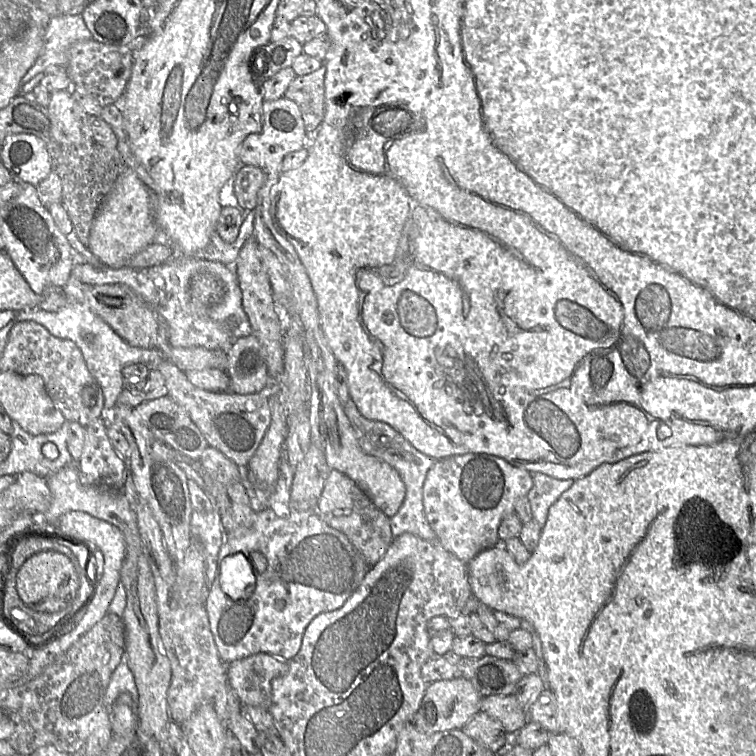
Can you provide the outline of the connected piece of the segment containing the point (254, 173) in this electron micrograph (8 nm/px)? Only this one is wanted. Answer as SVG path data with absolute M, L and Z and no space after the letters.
M240 165L233 177L233 192L237 207L243 211L254 210L257 204L257 194L265 181L263 170L257 166Z

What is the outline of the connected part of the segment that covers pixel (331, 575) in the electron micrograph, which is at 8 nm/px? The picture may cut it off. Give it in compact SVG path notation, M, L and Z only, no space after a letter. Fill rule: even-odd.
M270 508L255 512L252 524L245 524L225 534L218 553L218 563L235 553L243 553L248 558L253 551L263 554L267 567L260 573L253 570L256 580L251 593L241 599L232 599L227 596L221 589L217 569L215 580L208 589L204 603L219 656L227 665L260 652L282 660L293 659L301 648L304 632L313 618L320 613L330 612L343 606L358 589L371 567L347 536L330 527L317 512L277 515ZM276 600L287 601L286 607L283 610L277 610L274 606Z

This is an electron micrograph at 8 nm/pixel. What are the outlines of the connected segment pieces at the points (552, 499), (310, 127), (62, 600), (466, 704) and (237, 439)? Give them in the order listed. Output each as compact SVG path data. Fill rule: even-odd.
M532 473L533 486L528 492L533 519L542 529L547 521L550 507L569 489L573 479L557 479L544 473Z
M325 64L310 74L296 75L284 97L298 105L306 133L313 136L319 129L325 113Z
M46 551L36 553L20 567L16 576L16 591L23 604L39 613L56 613L72 604L79 590L79 579L72 560L66 555Z
M462 677L432 682L426 689L412 724L424 733L462 729L474 715L481 712L482 698L473 684Z
M164 359L162 362L158 363L155 366L149 366L149 367L155 367L158 369L161 374L163 375L165 379L166 388L168 391L168 396L171 397L173 401L175 401L178 405L180 405L189 415L193 423L198 427L206 441L208 442L209 446L217 449L219 452L221 452L223 455L225 455L228 459L233 461L235 464L237 464L238 467L246 467L251 457L254 455L255 451L257 450L258 446L260 445L267 429L270 426L271 423L271 406L269 403L269 397L266 393L259 392L259 393L253 393L253 394L238 394L233 393L230 391L226 392L210 392L203 389L200 389L196 386L194 386L186 377L185 373L178 369L173 363L170 361Z

